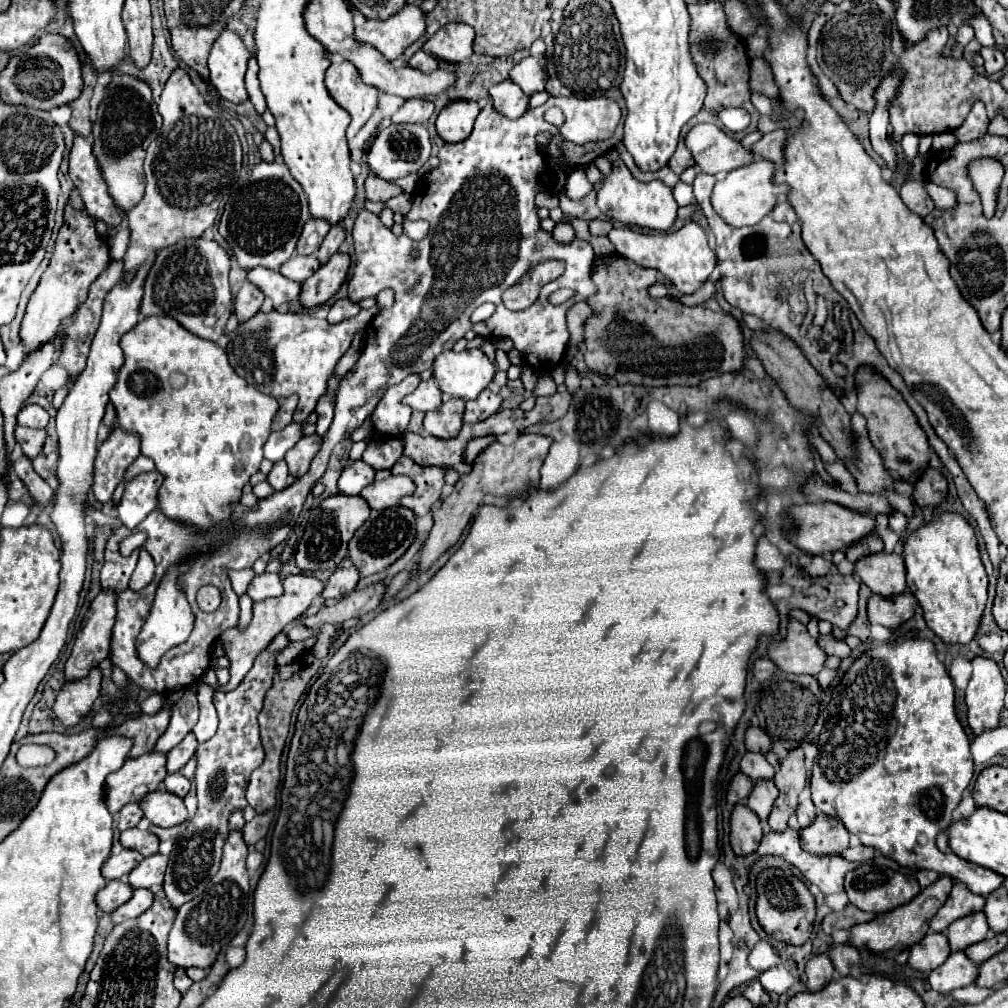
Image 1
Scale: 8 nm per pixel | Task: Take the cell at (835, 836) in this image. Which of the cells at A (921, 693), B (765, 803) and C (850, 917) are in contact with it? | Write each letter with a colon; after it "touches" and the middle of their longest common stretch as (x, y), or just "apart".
A: touches (835, 818)
B: apart
C: apart

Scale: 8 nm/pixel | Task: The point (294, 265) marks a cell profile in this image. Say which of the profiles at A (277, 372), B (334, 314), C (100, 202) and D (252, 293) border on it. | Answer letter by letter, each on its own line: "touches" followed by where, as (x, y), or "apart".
A: apart
B: apart
C: apart
D: apart

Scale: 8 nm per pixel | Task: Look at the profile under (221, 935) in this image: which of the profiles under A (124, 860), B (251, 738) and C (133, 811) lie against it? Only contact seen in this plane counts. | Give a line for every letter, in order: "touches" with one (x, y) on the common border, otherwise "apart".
A: apart
B: touches (219, 863)
C: apart

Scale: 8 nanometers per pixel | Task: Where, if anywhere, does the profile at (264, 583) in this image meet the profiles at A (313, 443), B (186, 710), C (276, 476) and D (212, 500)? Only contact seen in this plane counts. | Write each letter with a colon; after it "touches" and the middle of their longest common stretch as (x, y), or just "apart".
A: apart
B: apart
C: apart
D: apart

